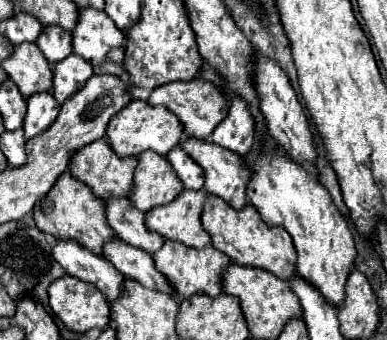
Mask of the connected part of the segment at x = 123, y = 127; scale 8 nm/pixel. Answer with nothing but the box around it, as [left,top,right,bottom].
[106,101,182,157]

